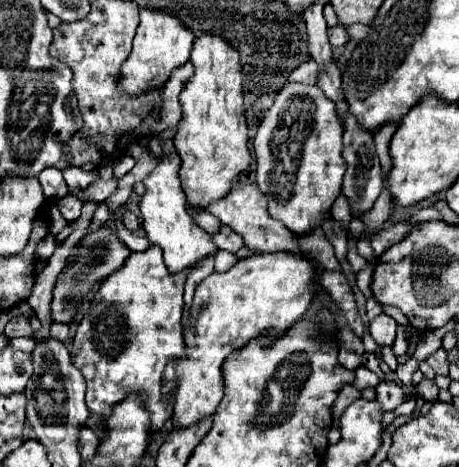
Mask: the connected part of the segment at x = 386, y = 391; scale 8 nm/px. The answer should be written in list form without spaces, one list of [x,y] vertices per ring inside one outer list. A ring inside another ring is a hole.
[[[384,381],[376,387],[376,399],[382,407],[382,411],[392,411],[396,409],[402,401],[404,401],[404,393],[402,393],[402,387],[396,385],[396,383],[390,383],[390,381]]]

